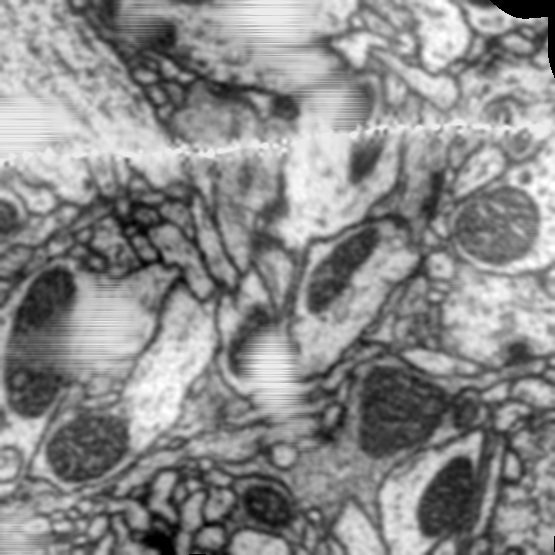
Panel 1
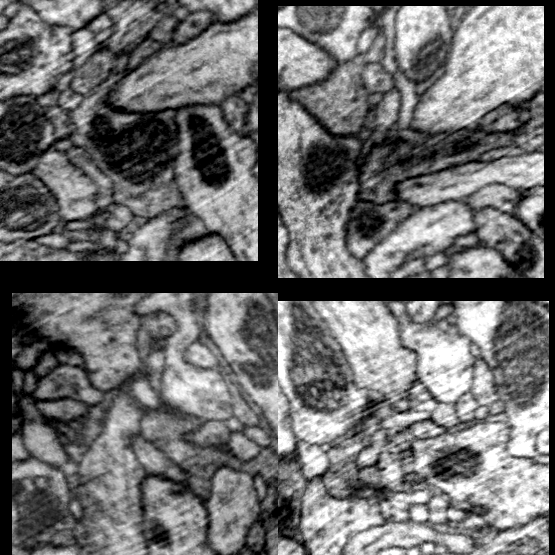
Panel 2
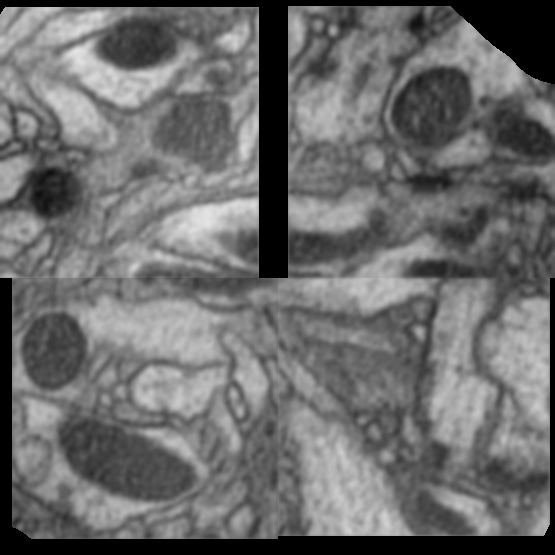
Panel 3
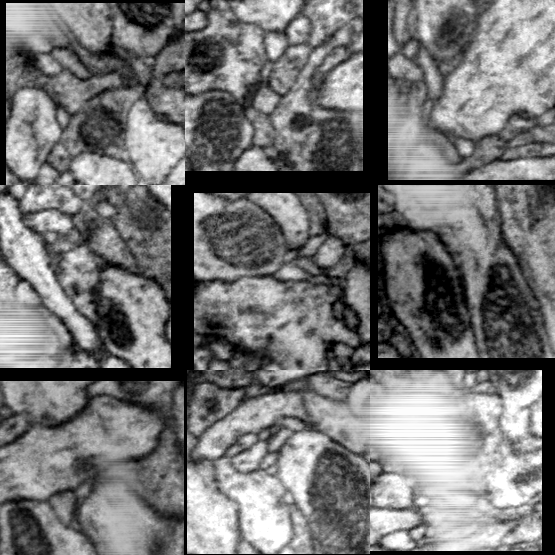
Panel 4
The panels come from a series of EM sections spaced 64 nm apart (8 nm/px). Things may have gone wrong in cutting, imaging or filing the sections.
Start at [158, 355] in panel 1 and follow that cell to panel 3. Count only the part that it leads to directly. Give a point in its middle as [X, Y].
[44, 355]

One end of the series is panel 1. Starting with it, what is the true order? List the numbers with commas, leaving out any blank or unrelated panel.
1, 3, 4, 2

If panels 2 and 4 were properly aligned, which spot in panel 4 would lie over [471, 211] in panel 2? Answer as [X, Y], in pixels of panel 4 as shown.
[296, 396]

